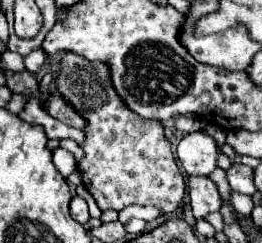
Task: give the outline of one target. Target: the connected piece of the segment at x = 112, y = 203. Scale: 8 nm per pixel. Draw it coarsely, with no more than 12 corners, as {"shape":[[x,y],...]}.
{"shape":[[67,53],[59,93],[85,119],[79,163],[101,211],[173,213],[185,191],[159,121],[105,63]]}

